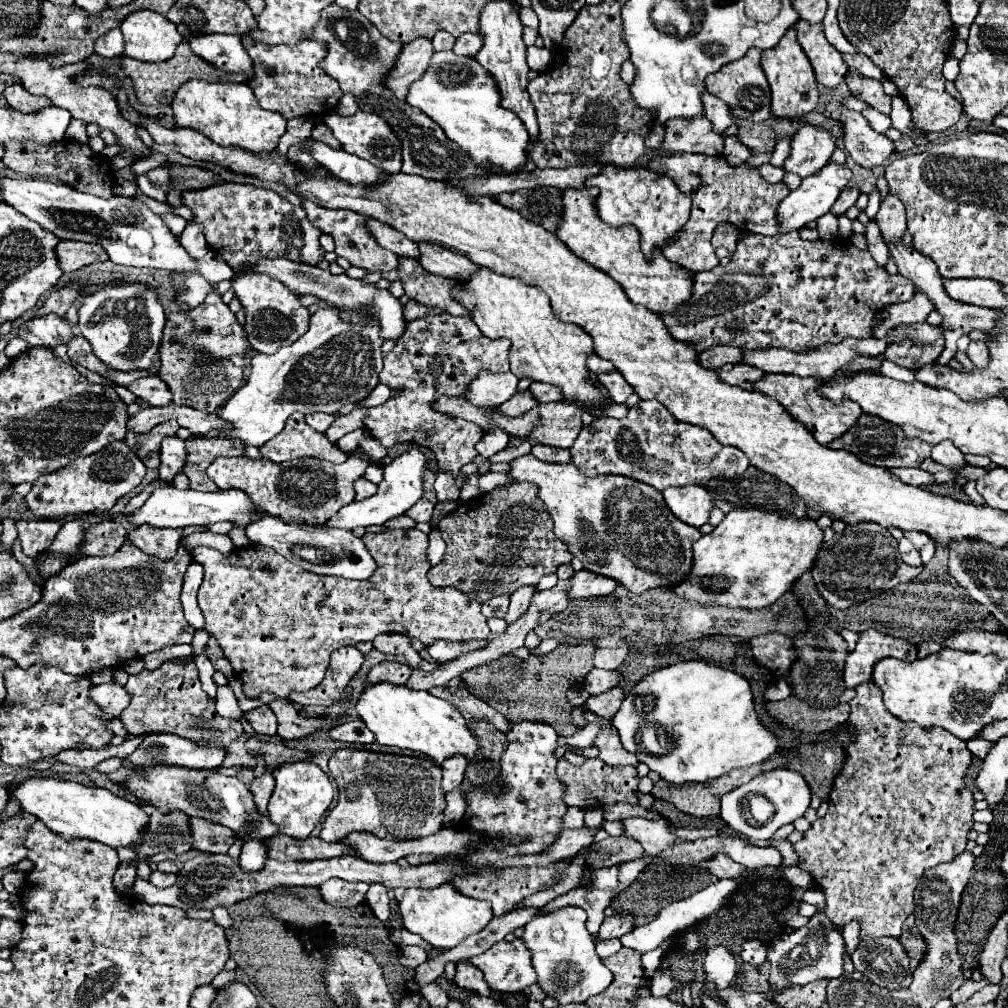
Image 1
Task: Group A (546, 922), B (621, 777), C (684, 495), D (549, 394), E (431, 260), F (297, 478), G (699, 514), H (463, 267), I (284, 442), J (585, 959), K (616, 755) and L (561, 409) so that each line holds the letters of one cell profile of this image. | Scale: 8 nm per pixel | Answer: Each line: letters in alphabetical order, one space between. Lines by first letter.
A J
B
C G
D
E H
F
I
K
L

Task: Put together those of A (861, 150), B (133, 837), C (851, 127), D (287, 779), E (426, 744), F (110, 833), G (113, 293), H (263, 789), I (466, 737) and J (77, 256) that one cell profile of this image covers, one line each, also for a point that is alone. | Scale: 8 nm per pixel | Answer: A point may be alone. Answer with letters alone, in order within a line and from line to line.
A C
B F
D
E I
G
H
J

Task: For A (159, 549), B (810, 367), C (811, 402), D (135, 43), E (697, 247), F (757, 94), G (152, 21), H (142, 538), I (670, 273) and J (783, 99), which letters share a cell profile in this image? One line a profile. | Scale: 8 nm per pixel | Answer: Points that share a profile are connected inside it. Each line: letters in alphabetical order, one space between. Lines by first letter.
A H
B
C
D G
E
F
I
J

